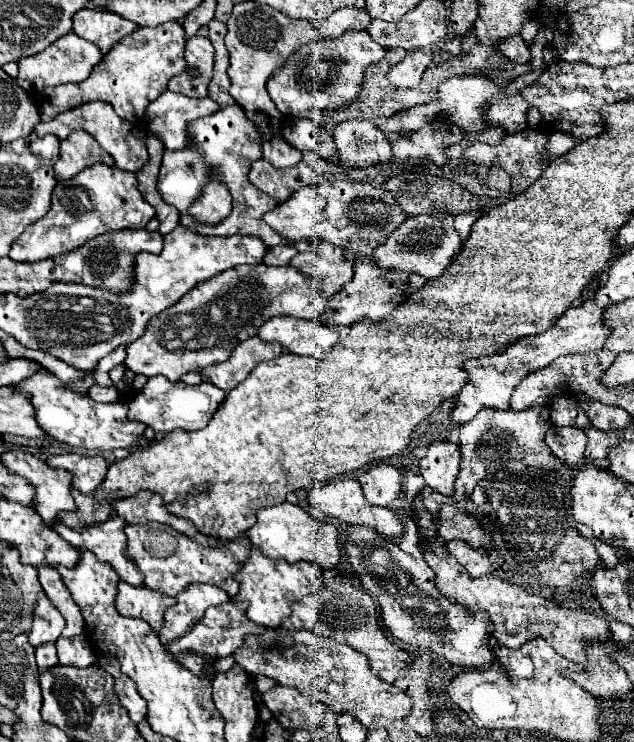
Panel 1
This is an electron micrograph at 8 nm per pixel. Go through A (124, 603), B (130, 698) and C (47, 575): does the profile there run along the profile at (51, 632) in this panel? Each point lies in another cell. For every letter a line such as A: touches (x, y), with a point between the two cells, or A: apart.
A: apart
B: apart
C: touches (53, 604)

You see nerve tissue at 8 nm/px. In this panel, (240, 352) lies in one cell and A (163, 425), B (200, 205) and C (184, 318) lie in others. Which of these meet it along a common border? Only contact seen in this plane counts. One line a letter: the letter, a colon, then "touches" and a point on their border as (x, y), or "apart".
A: touches (217, 386)
B: apart
C: touches (230, 353)

